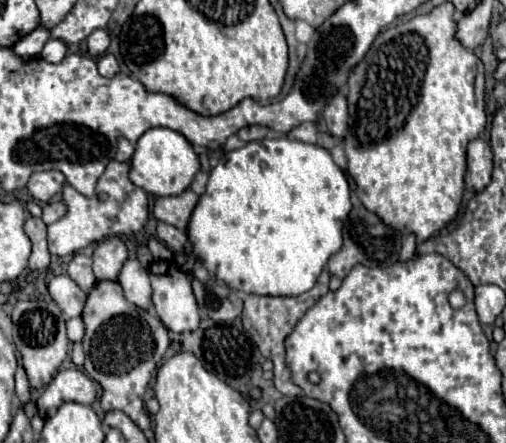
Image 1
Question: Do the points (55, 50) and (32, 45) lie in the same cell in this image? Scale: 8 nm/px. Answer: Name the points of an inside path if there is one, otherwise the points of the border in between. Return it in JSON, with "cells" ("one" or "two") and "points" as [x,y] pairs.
{"cells":"two","points":[[39,58],[40,53],[44,48],[44,45],[51,38]]}

